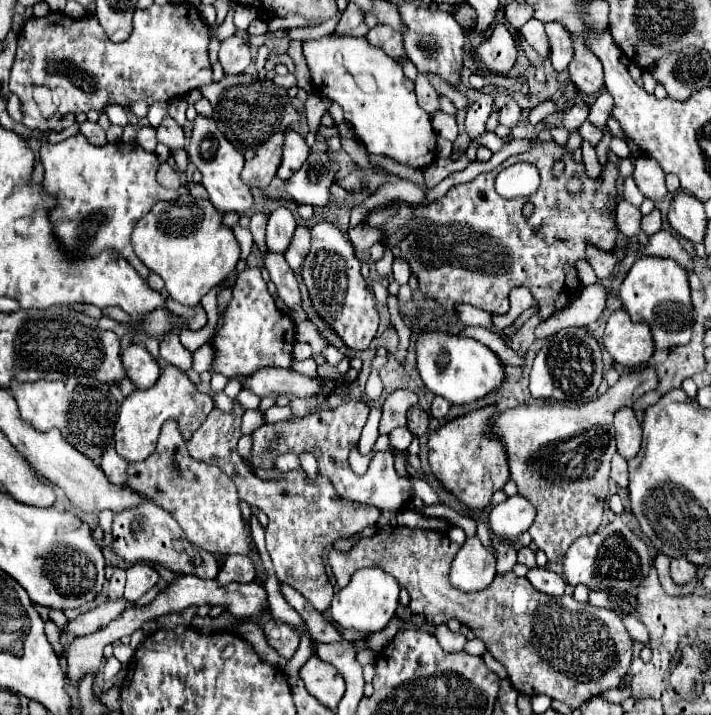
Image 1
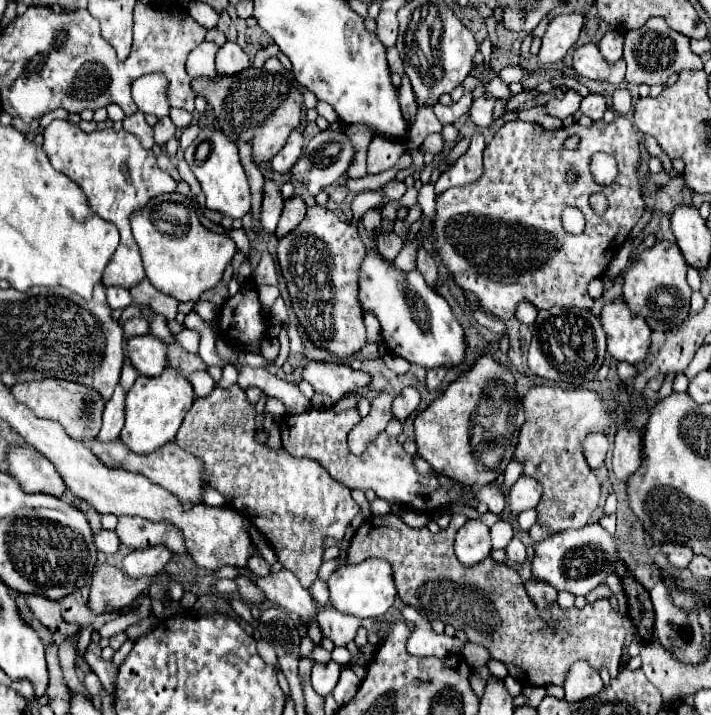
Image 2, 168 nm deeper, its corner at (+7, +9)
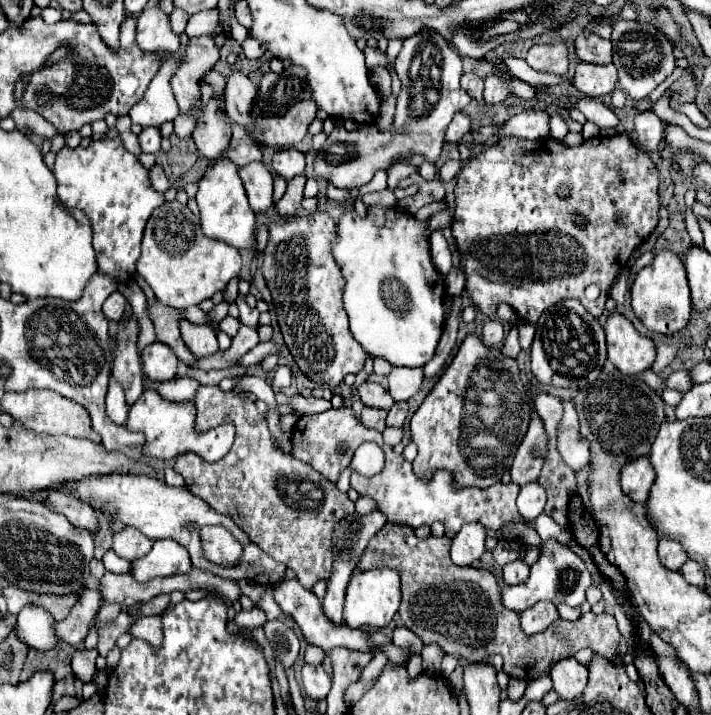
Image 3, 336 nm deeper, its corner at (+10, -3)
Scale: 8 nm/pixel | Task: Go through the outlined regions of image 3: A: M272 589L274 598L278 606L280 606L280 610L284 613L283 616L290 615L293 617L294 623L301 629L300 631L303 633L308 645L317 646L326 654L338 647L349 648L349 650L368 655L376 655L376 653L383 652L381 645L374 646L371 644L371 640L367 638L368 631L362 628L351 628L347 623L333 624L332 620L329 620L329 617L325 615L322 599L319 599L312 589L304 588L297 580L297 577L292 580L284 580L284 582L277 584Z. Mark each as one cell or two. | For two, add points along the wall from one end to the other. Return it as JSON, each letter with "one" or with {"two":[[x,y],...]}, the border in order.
{"A":"one"}

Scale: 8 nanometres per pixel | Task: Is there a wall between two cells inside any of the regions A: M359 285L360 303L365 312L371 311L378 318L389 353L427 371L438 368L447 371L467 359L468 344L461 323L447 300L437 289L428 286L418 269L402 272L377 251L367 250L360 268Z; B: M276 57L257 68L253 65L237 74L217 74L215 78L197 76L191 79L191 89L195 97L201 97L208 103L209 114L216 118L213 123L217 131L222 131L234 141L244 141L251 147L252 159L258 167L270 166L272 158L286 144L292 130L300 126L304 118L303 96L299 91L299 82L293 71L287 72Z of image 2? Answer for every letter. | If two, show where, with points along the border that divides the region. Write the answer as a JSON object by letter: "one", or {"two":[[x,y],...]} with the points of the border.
{"A":"one","B":"one"}

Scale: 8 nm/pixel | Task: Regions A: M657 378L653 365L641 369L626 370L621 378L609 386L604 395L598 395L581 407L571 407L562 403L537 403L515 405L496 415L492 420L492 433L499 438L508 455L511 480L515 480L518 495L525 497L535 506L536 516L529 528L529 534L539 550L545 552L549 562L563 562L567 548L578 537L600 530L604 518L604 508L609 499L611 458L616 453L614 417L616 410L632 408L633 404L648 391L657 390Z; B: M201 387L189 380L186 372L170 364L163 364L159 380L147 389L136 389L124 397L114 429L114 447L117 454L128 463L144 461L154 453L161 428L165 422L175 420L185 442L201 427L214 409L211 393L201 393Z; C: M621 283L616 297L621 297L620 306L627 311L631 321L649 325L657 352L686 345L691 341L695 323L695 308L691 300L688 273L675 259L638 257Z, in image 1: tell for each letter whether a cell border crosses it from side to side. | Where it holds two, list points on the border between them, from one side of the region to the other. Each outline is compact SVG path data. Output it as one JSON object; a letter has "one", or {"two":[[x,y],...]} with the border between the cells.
{"A":"one","B":"one","C":"one"}

